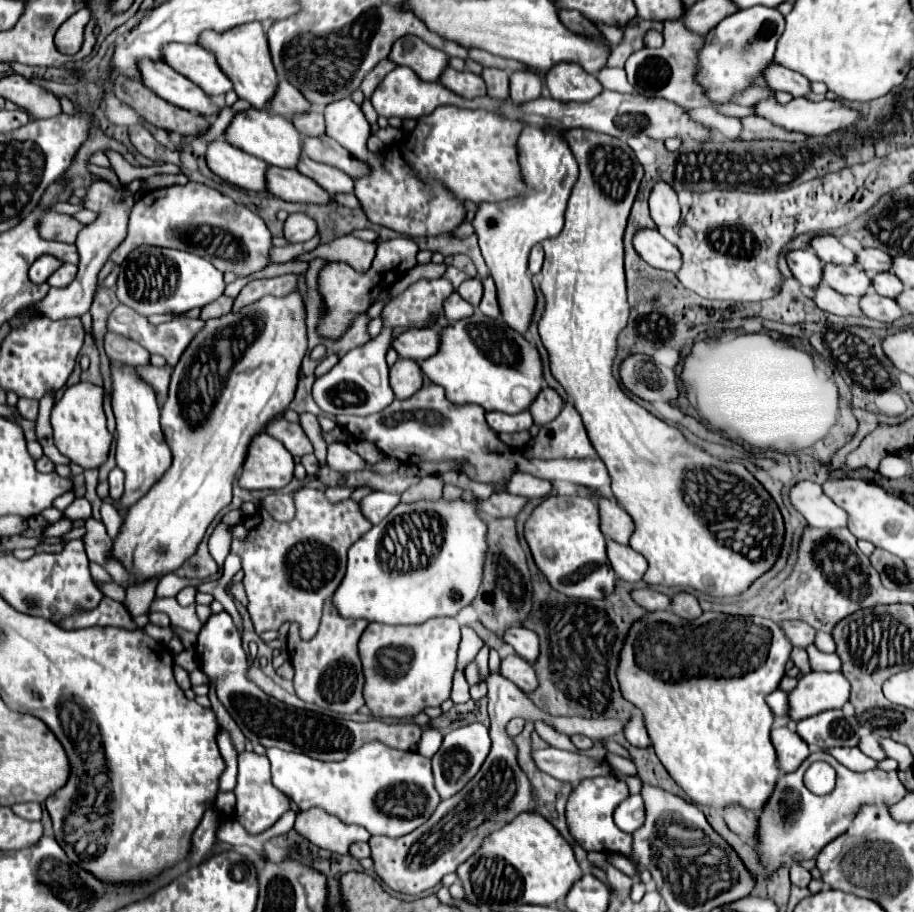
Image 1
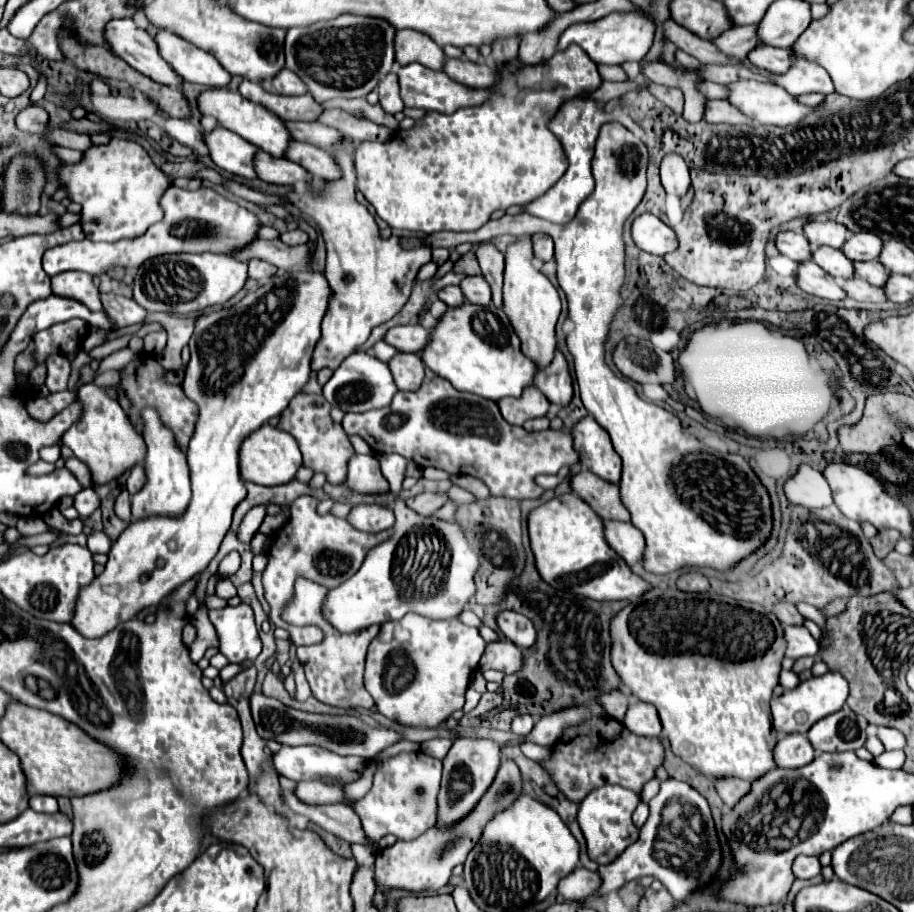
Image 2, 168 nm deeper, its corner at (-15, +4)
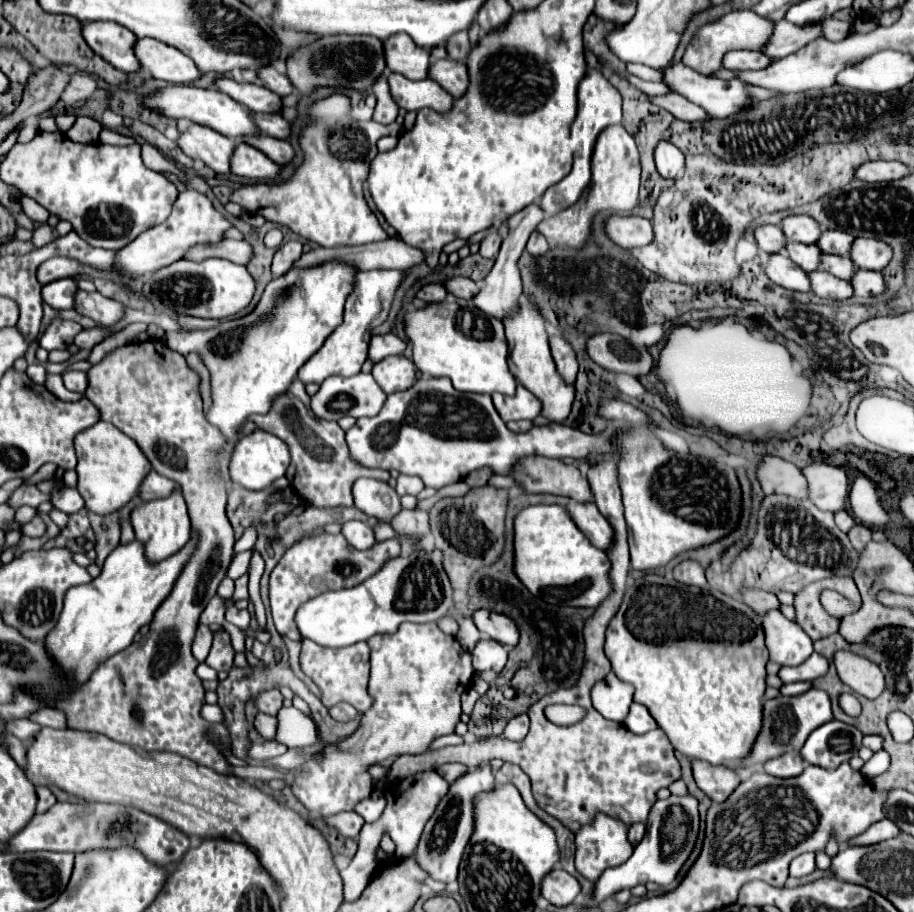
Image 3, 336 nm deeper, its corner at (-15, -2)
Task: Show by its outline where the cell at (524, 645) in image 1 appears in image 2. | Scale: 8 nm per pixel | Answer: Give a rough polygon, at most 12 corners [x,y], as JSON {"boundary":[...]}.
{"boundary":[[512,610],[498,612],[498,630],[520,648],[536,642],[532,622]]}

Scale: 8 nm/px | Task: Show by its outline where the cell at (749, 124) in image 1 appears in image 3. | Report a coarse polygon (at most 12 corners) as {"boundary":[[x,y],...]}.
{"boundary":[[680,94],[650,96],[684,122],[710,120],[708,112]]}

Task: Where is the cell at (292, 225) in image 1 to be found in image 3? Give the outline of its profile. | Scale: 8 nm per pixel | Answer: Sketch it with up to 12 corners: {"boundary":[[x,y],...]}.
{"boundary":[[302,242],[282,244],[272,262],[278,278],[288,272],[302,254]]}

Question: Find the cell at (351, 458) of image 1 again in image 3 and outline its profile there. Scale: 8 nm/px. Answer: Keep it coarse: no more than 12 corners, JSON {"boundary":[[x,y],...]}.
{"boundary":[[358,478],[354,504],[382,522],[400,512],[400,496],[388,482]]}

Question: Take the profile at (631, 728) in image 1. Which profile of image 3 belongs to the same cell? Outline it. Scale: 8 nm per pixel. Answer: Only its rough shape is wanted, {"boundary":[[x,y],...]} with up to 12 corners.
{"boundary":[[632,704],[624,720],[630,732],[646,734],[658,728],[648,708]]}

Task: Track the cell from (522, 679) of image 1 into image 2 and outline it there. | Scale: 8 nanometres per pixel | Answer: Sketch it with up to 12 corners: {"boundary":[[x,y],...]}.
{"boundary":[[508,640],[488,642],[480,670],[514,674],[522,652]]}

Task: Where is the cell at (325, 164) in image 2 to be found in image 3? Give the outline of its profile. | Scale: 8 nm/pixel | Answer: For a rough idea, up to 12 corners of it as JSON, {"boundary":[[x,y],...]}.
{"boundary":[[272,136],[248,140],[280,166],[292,162],[296,152],[288,140]]}

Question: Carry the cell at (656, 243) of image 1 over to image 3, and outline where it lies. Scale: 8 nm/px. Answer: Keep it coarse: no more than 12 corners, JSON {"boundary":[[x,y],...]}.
{"boundary":[[610,216],[606,232],[626,250],[652,244],[652,222]]}

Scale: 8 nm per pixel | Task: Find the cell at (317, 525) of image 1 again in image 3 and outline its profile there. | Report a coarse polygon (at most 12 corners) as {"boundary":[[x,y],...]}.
{"boundary":[[342,534],[286,550],[270,574],[276,630],[300,640],[296,608],[352,588],[400,556],[398,540],[356,550]]}

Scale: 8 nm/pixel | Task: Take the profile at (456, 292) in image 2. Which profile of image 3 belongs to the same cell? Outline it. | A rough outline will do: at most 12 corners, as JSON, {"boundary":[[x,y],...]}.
{"boundary":[[428,284],[418,292],[426,302],[444,302],[448,292],[442,284]]}

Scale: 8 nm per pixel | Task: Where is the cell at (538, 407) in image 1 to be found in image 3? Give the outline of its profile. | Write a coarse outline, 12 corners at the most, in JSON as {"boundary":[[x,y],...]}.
{"boundary":[[552,334],[550,348],[558,374],[572,386],[578,362],[572,346]]}

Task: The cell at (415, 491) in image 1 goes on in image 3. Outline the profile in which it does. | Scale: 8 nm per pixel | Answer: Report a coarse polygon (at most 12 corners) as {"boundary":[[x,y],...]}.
{"boundary":[[400,510],[392,528],[400,534],[430,532],[428,512]]}

